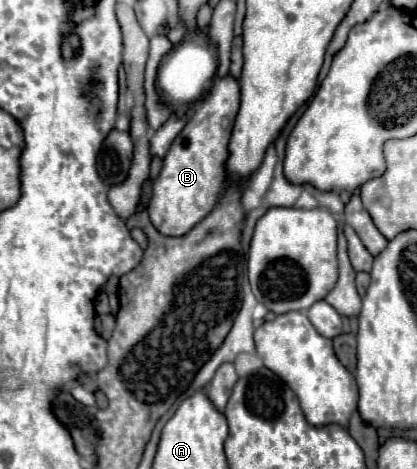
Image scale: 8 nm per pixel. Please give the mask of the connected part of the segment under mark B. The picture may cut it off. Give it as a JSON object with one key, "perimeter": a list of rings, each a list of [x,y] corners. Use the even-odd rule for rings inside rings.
{"perimeter":[[[227,74],[215,78],[209,96],[201,100],[185,128],[173,140],[163,158],[163,168],[153,182],[153,196],[149,202],[149,218],[153,226],[165,236],[183,236],[197,226],[217,204],[225,180],[225,160],[229,156],[227,144],[233,122],[239,112],[239,82]]]}

